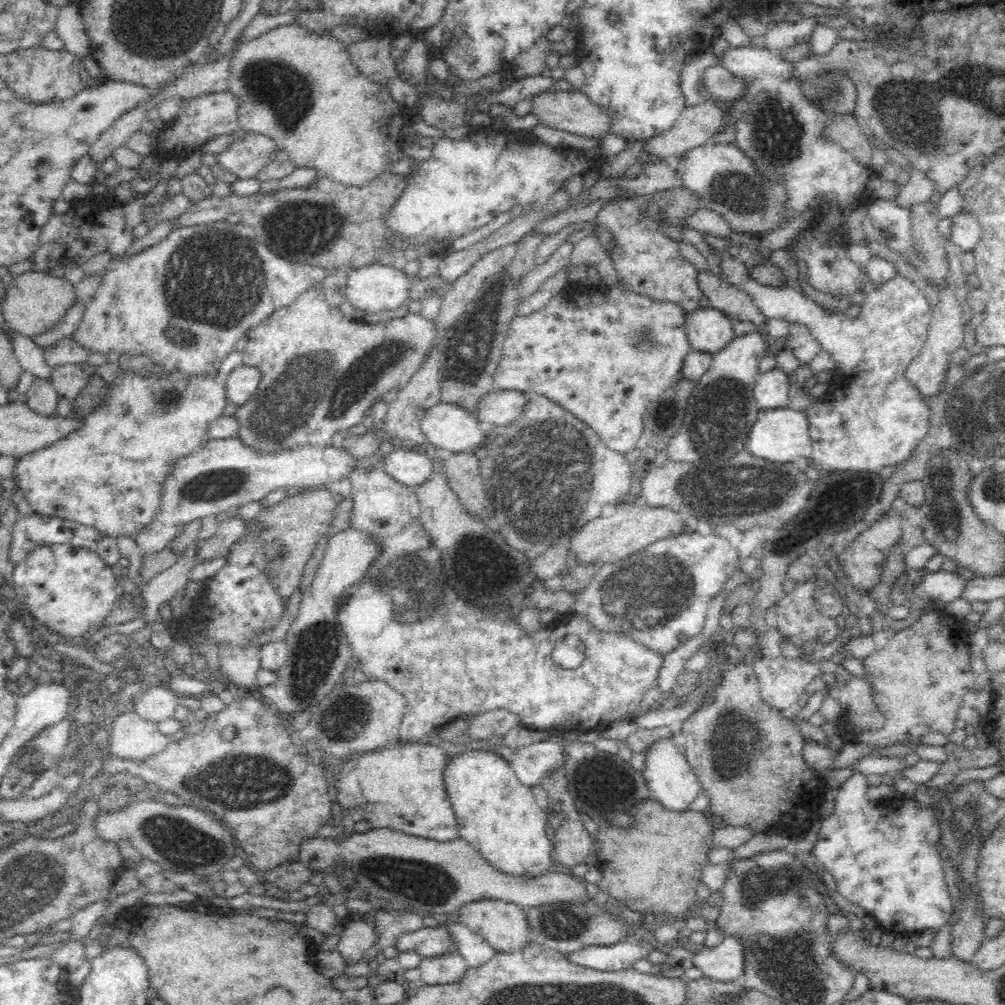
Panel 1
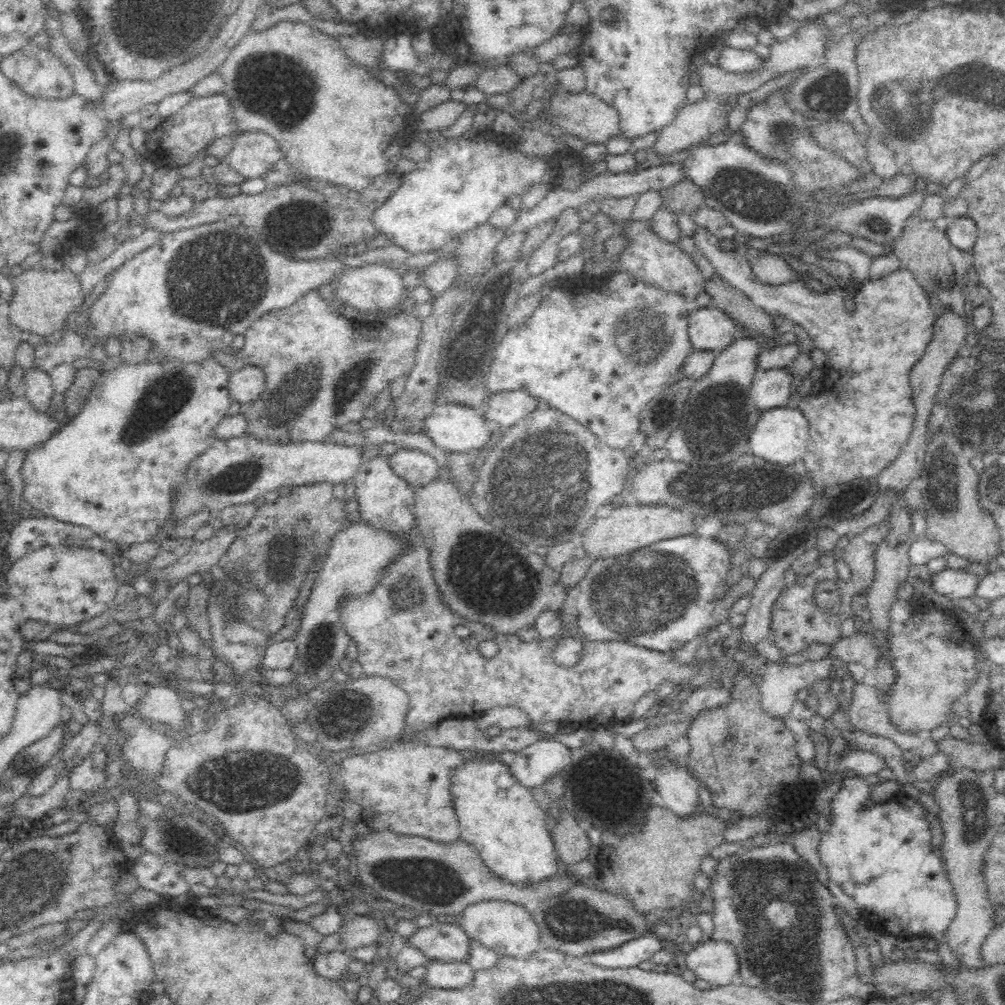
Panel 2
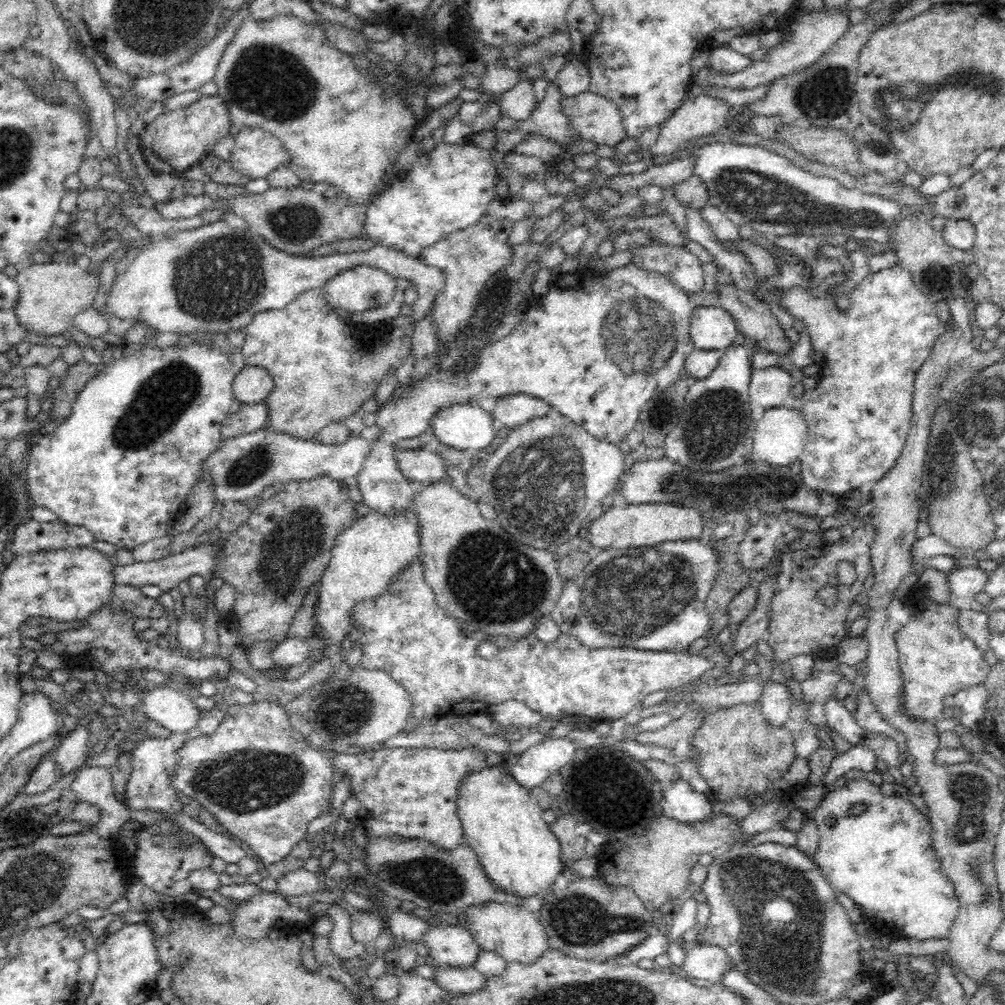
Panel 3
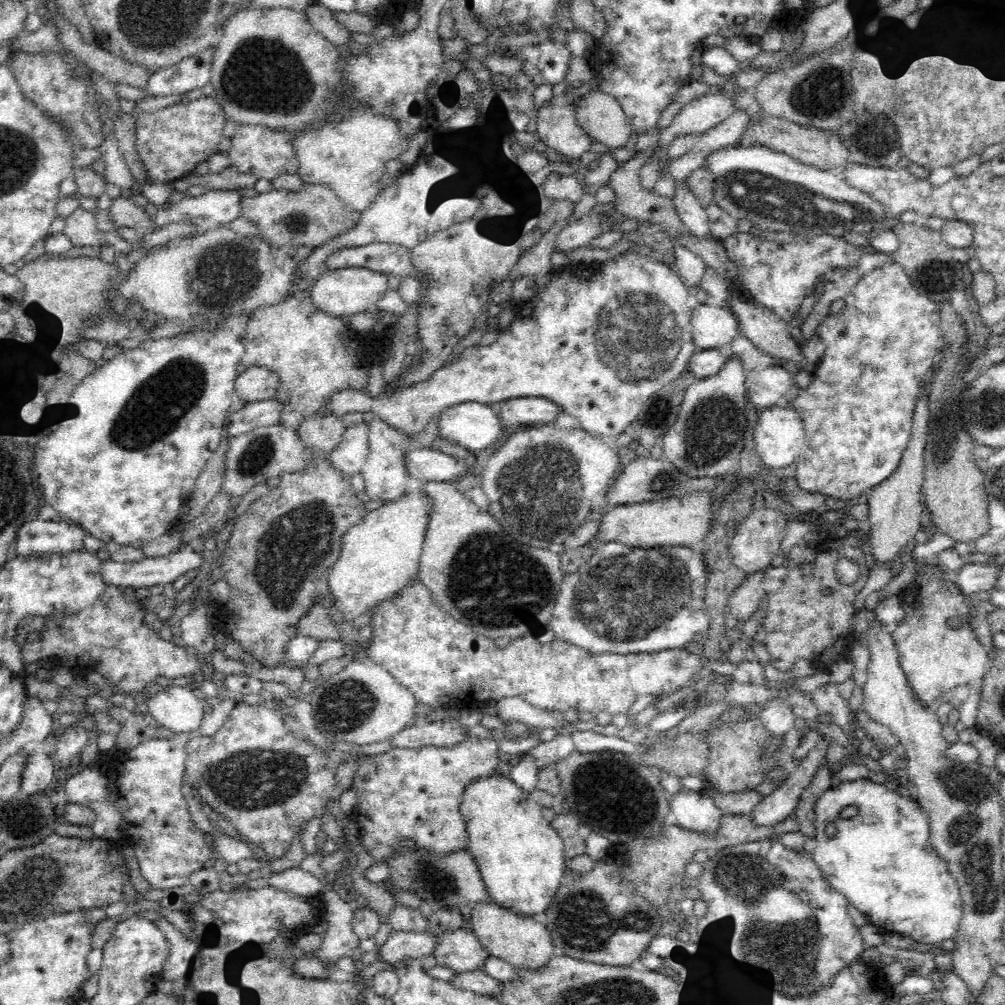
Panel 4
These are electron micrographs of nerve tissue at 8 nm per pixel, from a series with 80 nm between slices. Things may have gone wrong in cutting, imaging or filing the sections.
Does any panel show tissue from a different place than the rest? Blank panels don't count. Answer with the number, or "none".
none

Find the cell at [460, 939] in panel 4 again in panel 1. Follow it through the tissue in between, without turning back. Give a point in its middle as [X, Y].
[428, 942]

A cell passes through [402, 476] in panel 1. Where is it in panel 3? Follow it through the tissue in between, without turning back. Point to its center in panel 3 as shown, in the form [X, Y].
[424, 465]

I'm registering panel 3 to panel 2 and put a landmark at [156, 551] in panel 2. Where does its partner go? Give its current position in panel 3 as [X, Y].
[156, 551]

